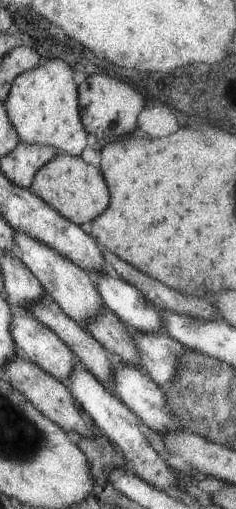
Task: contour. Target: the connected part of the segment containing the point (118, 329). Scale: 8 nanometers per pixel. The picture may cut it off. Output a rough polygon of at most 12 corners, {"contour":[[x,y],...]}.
{"contour":[[103,304],[85,330],[112,357],[140,368],[133,332]]}

